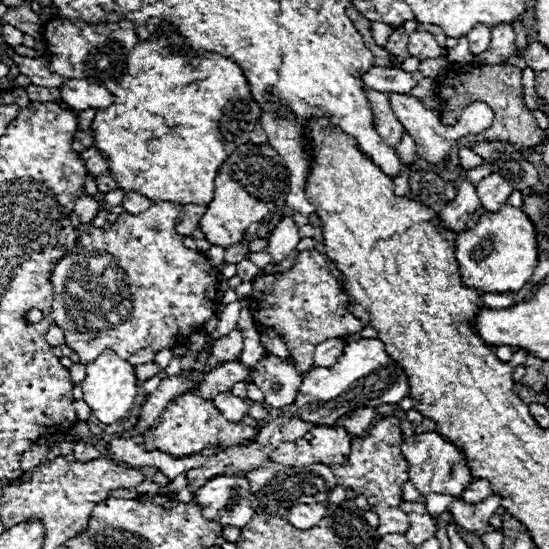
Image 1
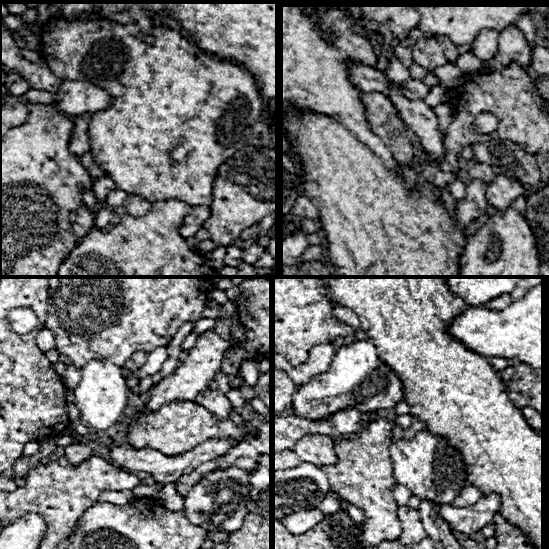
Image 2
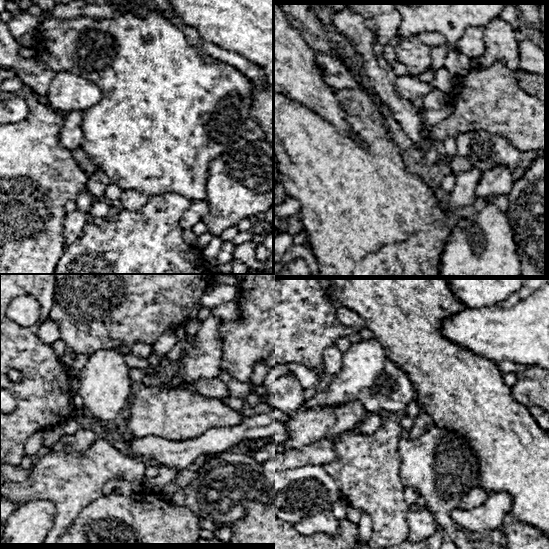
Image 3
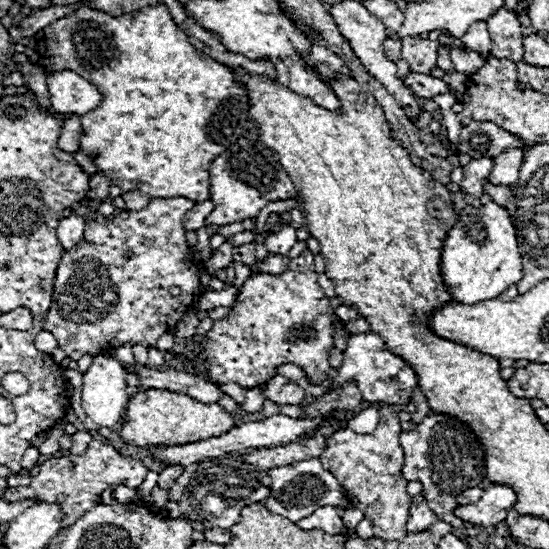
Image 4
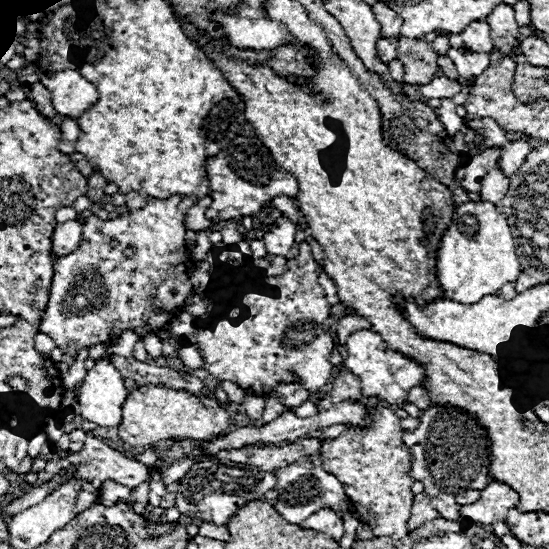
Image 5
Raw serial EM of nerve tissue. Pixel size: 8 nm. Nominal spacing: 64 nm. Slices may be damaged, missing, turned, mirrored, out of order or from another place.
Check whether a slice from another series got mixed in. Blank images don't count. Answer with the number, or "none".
none

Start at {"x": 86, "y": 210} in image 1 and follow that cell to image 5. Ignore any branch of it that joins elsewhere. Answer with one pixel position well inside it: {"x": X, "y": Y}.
{"x": 67, "y": 236}

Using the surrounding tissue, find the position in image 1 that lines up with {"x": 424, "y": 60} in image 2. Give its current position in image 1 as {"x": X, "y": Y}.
{"x": 416, "y": 53}

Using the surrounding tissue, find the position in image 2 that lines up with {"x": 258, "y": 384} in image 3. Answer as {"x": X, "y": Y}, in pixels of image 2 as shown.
{"x": 252, "y": 395}

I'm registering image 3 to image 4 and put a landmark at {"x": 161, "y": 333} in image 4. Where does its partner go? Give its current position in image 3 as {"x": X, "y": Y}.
{"x": 161, "y": 326}

